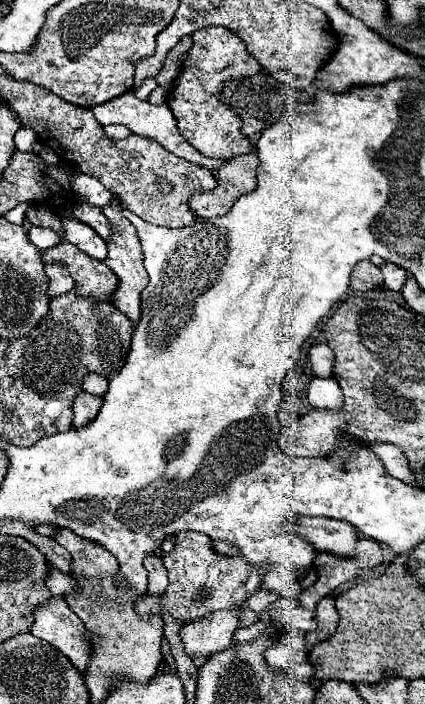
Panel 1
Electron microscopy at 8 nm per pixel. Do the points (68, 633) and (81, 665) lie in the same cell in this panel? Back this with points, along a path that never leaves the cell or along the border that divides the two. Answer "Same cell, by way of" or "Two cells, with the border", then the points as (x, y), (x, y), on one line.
Same cell, by way of (71, 641), (78, 646)

